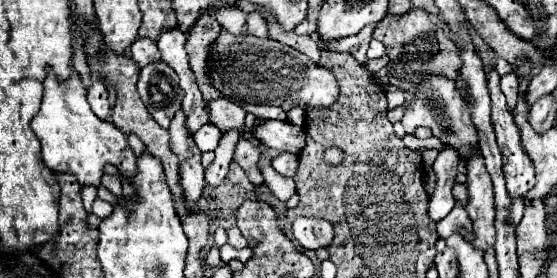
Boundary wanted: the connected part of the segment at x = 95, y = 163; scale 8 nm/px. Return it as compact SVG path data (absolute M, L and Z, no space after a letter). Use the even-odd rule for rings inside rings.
M48 74L44 80L42 108L32 120L32 130L42 144L44 164L56 174L74 174L82 186L98 188L106 164L116 166L126 180L136 176L136 156L126 136L112 122L104 122L92 112L78 74L72 74L64 84Z

